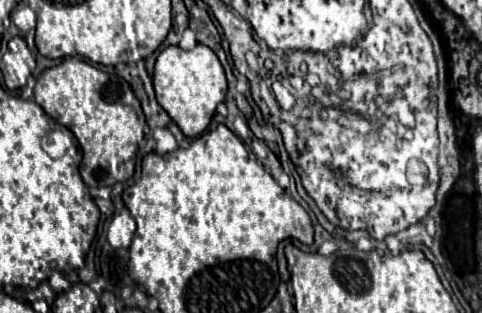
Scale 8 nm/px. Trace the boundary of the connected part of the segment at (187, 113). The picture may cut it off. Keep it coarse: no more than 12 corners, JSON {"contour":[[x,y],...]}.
{"contour":[[200,43],[156,59],[158,103],[186,137],[210,125],[228,91]]}

